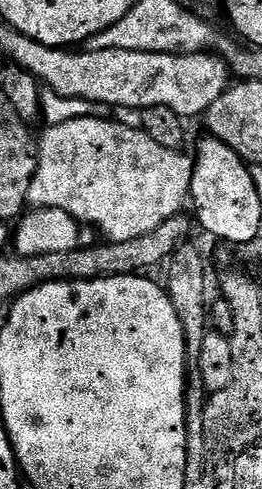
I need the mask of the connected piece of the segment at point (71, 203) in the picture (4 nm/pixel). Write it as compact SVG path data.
M46 89L42 92L42 110L41 118L46 118L46 123L50 128L43 133L42 139L37 140L38 149L38 172L34 174L34 180L30 186L29 206L34 209L53 209L56 211L67 211L79 224L85 225L87 228L95 227L98 231L103 231L105 238L111 243L119 243L120 241L132 241L132 237L144 237L144 233L152 233L152 229L156 229L156 225L160 225L164 221L168 221L171 217L179 214L183 210L182 206L187 206L190 199L190 182L194 176L194 165L191 156L182 155L181 150L173 151L172 149L164 149L164 145L156 145L156 141L152 141L152 137L148 137L146 132L137 126L125 127L122 123L113 123L110 119L86 119L90 114L96 111L95 104L89 103L87 99L80 97L64 97L60 93Z

